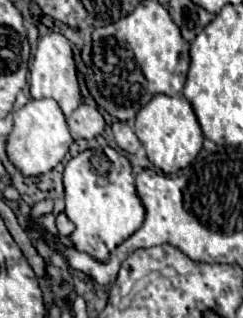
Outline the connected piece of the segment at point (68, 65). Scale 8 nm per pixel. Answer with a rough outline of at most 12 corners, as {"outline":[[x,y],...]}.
{"outline":[[51,32],[31,66],[33,98],[81,104],[71,42]]}

